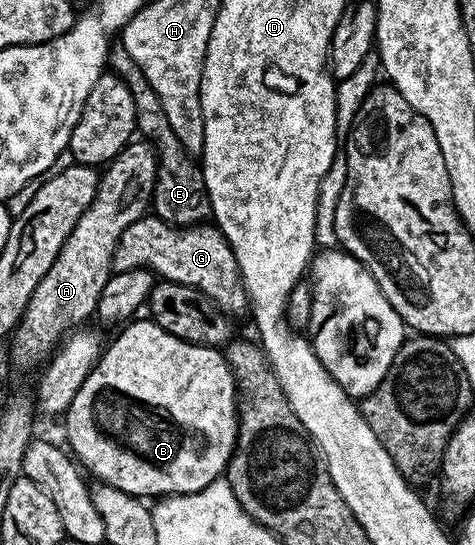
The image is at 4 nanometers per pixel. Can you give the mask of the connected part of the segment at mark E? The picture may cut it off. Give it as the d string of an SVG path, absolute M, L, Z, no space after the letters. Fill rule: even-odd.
M123 45L109 46L107 66L111 74L118 76L126 89L130 89L130 97L134 97L137 132L156 150L156 180L150 204L155 218L185 229L203 224L212 213L203 166L193 156L188 155L186 149L182 149L182 141L178 141L174 128L170 126L170 120L166 118L166 109L162 109L162 101L158 101L158 93L150 89L146 73L138 69L138 61L134 61L134 57L126 53Z

